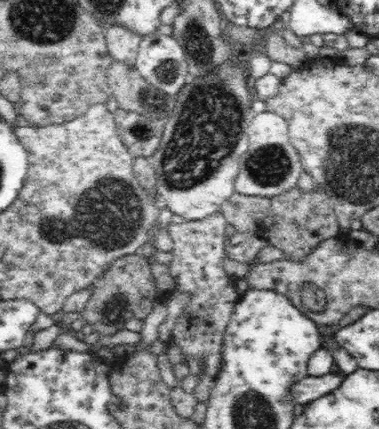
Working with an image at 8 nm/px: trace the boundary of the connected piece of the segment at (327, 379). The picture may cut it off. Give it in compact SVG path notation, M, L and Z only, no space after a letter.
M333 372L323 377L309 376L303 379L301 383L294 387L295 402L299 404L308 404L322 395L331 393L347 381L349 374L347 372Z

